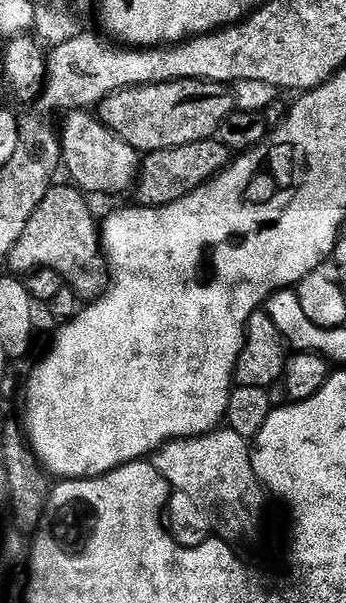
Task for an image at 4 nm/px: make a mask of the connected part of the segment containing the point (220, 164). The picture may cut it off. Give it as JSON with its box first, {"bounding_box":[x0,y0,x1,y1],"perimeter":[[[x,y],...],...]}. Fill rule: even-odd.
{"bounding_box":[135,138,231,208],"perimeter":[[[210,138],[203,142],[187,142],[187,146],[175,146],[167,150],[155,150],[141,161],[141,173],[137,175],[135,193],[136,203],[147,208],[162,208],[179,198],[187,198],[201,184],[215,179],[231,163],[231,153],[220,140]]]}

